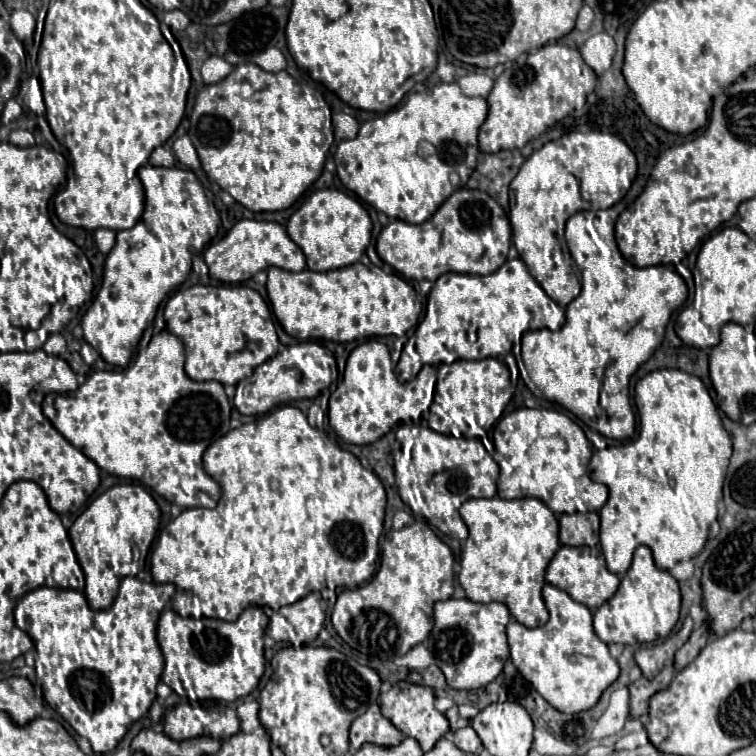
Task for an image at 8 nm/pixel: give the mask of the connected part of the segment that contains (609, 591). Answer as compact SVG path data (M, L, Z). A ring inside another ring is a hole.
M562 545L556 551L556 555L552 557L552 561L546 569L546 581L550 585L566 591L574 601L586 605L590 611L598 609L602 603L606 603L610 599L610 595L614 595L614 591L618 589L618 583L620 583L618 575L614 575L606 569L604 555L598 547L566 547L566 545Z

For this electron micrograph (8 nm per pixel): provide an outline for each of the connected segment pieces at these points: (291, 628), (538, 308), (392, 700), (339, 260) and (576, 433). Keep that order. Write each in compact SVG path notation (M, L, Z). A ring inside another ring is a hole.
M314 591L298 599L298 603L282 607L269 618L266 634L295 648L312 643L322 631L326 619L321 603L321 594Z
M522 259L506 261L498 271L480 277L480 275L460 275L460 273L446 273L438 277L434 283L428 303L426 315L416 327L414 334L406 342L400 360L397 364L399 381L413 380L424 365L452 364L458 359L480 360L486 357L506 355L514 347L514 339L518 339L528 329L560 329L564 325L564 309L554 303L538 281L528 273Z
M398 681L396 685L392 685L390 691L380 693L380 701L378 701L382 715L392 721L392 725L396 729L400 729L406 737L414 737L422 751L430 751L434 747L434 743L444 737L450 727L448 727L448 719L434 707L434 691L432 687L424 687L424 685L414 685L408 681Z
M320 189L306 197L306 201L292 213L286 225L288 237L302 249L306 267L310 271L330 271L356 263L370 243L370 215L350 195L336 189Z
M544 408L516 409L496 423L494 447L494 459L500 465L498 497L502 499L536 497L556 514L598 511L608 499L608 489L588 477L587 465L593 454L589 440L564 413Z

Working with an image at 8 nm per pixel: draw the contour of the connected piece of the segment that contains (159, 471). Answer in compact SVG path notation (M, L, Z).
M162 331L150 339L146 351L142 351L128 367L120 371L96 371L76 391L56 395L54 427L102 471L124 479L136 479L180 507L214 509L222 491L220 485L206 475L202 453L210 443L230 431L230 403L222 383L192 381L184 373L184 364L182 341L170 331Z

